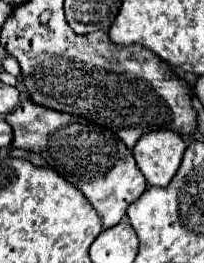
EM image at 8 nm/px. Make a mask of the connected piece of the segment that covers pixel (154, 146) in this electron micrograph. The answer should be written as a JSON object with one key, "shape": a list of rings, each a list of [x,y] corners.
{"shape":[[[158,130],[144,134],[132,154],[148,186],[168,186],[180,168],[186,142],[178,132]]]}

